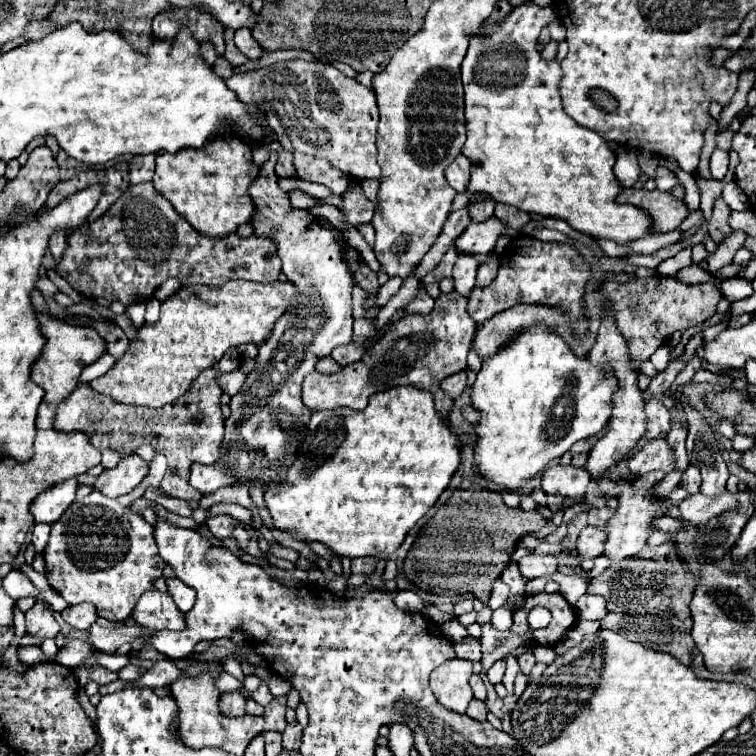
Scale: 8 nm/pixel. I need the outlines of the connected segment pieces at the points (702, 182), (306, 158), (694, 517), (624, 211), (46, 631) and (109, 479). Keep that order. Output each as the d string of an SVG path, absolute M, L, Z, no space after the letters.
M729 171L721 181L715 181L715 179L703 179L699 173L695 173L693 177L695 177L697 187L699 187L699 193L701 193L701 209L705 209L705 217L707 217L707 221L709 221L715 199L721 197L721 191L723 191L725 183L735 180L735 174Z
M295 151L293 165L295 165L299 179L321 183L321 185L329 187L335 195L341 195L347 189L349 177L345 179L345 175L339 169L331 167L331 163L327 163L327 159L319 159L319 157Z
M725 491L719 499L707 499L701 493L689 495L679 503L679 517L695 525L707 523L707 519L711 519L713 515L719 515L719 511L731 507L731 503L735 503L735 495L729 491Z
M525 3L523 7L515 7L501 23L479 27L471 33L469 51L461 63L467 123L467 141L461 153L471 161L471 181L465 193L455 195L451 209L463 209L473 195L487 193L493 201L509 203L527 213L561 217L581 233L605 237L621 245L631 243L631 239L651 233L649 219L639 207L615 203L615 197L621 193L619 181L613 175L615 153L595 131L577 125L561 107L559 85L563 69L557 61L545 61L537 51L539 31L551 23L551 17L555 17L555 7Z
M37 603L33 609L25 613L25 625L27 625L27 635L39 639L55 637L59 633L59 623L53 619L51 611L43 603Z
M139 455L123 457L117 467L105 469L95 479L95 489L107 497L121 497L131 493L147 475L147 463Z

